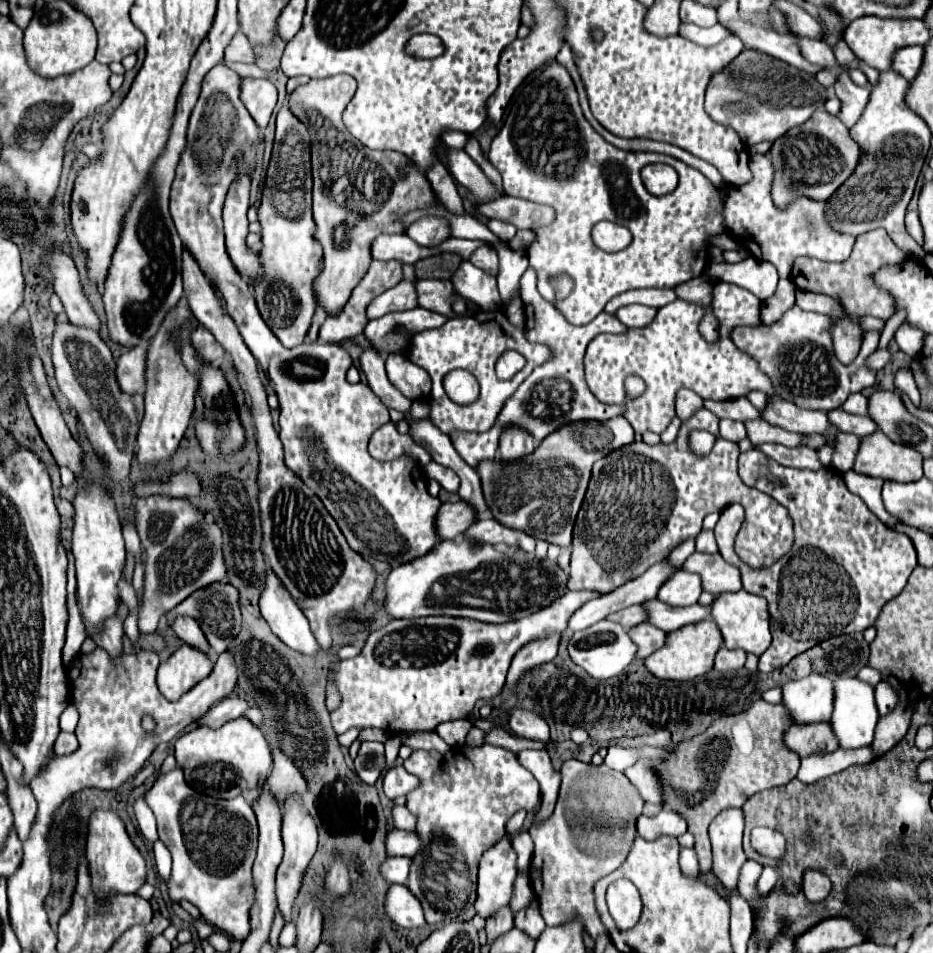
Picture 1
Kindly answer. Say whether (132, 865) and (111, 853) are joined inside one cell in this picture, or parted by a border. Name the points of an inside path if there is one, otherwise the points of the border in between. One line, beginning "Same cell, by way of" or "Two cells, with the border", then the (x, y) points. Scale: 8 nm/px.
Same cell, by way of (122, 860)

